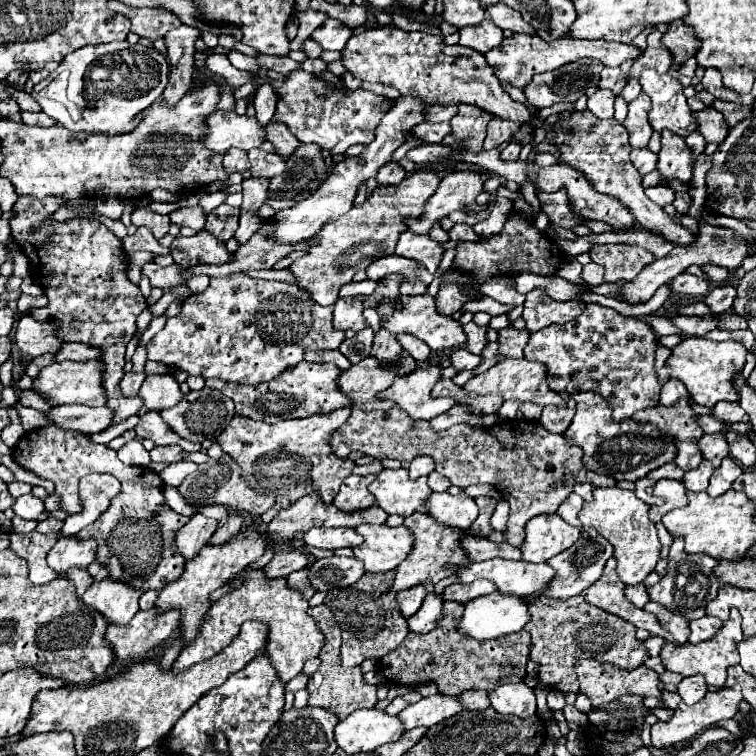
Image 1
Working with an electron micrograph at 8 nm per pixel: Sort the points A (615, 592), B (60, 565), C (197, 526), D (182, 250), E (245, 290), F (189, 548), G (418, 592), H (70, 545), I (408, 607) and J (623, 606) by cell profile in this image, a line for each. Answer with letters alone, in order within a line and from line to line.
A J
B H
C F
D
E
G I

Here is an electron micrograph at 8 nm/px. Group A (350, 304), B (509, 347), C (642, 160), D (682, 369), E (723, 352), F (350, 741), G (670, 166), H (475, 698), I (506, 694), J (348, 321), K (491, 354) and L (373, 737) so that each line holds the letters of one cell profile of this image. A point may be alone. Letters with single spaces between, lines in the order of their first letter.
A J
B
C
D E
F L
G
H
I
K

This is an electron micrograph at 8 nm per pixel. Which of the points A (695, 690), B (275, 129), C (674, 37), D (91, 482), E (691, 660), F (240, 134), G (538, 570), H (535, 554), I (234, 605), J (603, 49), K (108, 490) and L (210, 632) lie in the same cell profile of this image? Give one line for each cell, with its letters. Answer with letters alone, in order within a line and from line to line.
A
B
C
D K
E
F
G
H
I L
J

